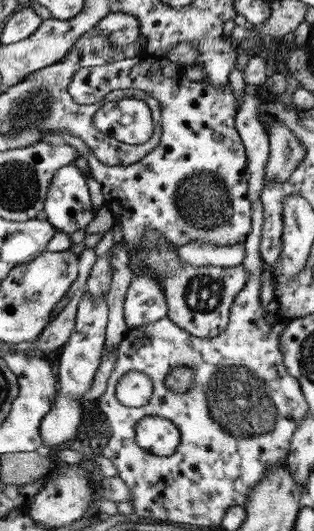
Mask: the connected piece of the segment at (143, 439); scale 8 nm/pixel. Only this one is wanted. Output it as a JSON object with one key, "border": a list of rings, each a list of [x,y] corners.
{"border":[[[145,416],[135,428],[138,446],[156,456],[174,455],[181,441],[179,428],[158,416]]]}

